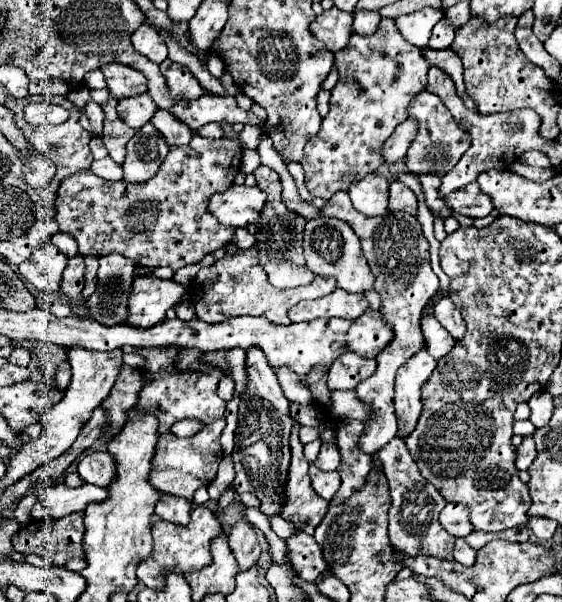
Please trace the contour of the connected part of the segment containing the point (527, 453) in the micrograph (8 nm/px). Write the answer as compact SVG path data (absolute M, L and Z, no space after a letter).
M526 436L524 442L516 448L516 468L518 470L528 470L530 464L534 462L534 456L536 456L534 440L532 440L532 436Z

